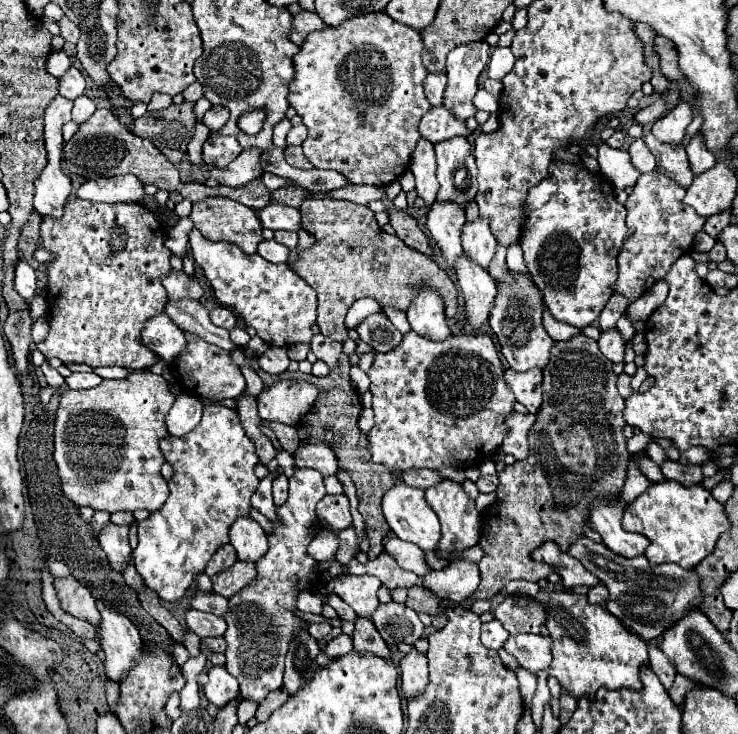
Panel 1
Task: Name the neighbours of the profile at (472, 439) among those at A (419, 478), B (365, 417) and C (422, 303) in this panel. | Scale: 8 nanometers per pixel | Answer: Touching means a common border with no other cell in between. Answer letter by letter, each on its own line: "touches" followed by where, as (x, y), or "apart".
A: touches (420, 468)
B: touches (374, 421)
C: touches (430, 339)

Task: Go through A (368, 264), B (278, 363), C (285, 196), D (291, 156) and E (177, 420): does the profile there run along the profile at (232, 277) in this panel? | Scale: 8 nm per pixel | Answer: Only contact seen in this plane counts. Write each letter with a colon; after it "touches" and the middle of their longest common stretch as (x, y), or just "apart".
A: touches (310, 287)
B: touches (277, 345)
C: apart
D: apart
E: apart

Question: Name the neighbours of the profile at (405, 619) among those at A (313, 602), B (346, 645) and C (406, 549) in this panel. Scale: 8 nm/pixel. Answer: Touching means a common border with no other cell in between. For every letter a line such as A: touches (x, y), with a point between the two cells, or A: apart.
A: apart
B: apart
C: apart

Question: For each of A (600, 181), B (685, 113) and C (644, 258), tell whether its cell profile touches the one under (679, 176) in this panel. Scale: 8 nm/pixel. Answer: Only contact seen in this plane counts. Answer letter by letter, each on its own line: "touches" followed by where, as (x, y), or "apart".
A: apart
B: touches (663, 141)
C: touches (670, 178)

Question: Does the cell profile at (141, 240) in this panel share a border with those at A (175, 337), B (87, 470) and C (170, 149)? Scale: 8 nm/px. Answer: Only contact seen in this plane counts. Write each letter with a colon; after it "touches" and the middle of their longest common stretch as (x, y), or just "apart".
A: touches (144, 342)
B: touches (139, 370)
C: apart

